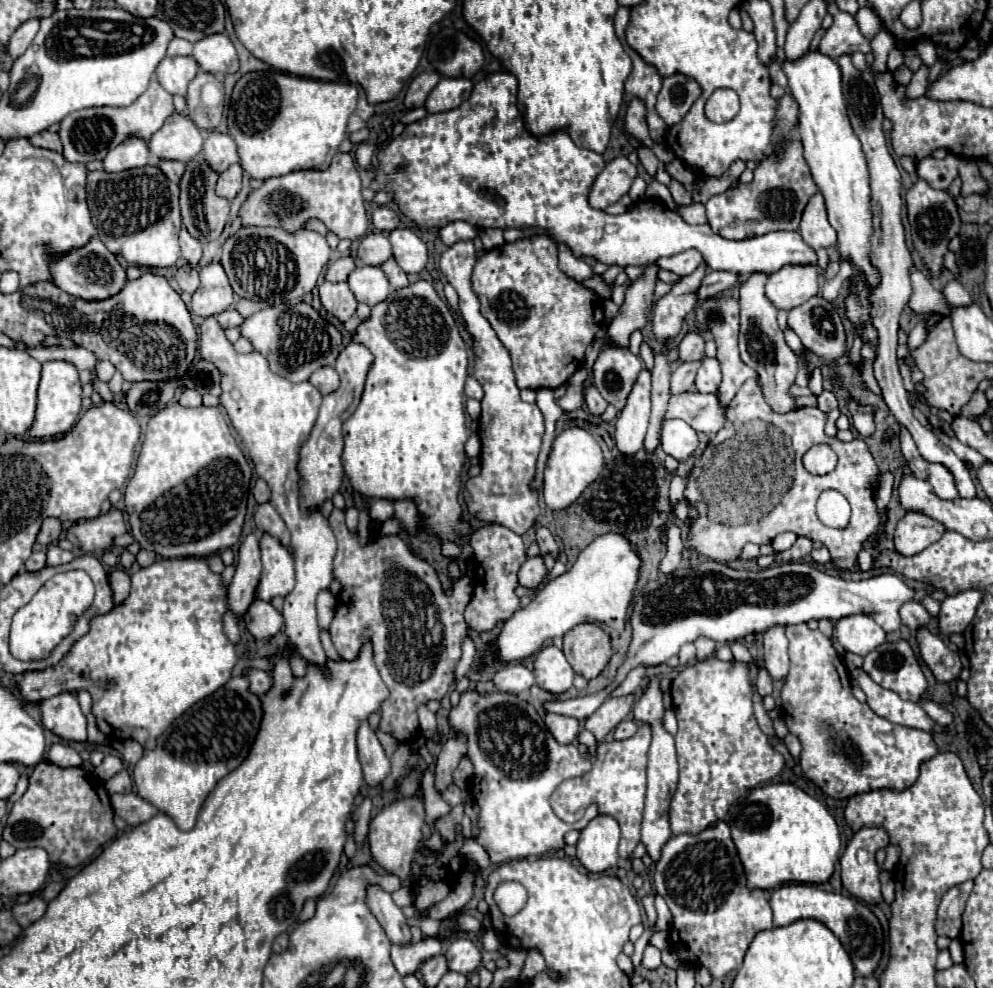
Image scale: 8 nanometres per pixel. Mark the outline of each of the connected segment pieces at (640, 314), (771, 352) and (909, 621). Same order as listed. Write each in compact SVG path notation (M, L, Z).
M656 264L646 266L644 277L630 283L618 317L608 325L608 337L612 343L626 347L630 333L636 329L644 329L648 325L658 272Z
M752 273L740 287L740 357L748 367L756 369L768 405L774 411L784 413L796 407L794 399L788 395L788 387L796 379L798 357L786 345L782 329L776 323L776 307L764 293L766 279L766 273Z
M910 601L910 603L902 605L900 607L900 617L902 617L902 623L912 627L912 629L922 629L932 619L930 613L924 609L924 605L920 601Z

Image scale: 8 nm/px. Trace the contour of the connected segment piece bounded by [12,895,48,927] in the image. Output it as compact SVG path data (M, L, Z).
M34 895L28 903L22 903L22 905L14 905L12 907L12 913L16 917L16 921L22 925L22 927L28 927L30 923L38 921L44 911L46 911L46 901L40 897L40 895Z

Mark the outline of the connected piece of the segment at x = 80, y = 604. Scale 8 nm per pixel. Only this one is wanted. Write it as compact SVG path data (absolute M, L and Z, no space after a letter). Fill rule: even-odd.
M68 571L48 579L28 605L16 611L10 629L10 653L20 661L46 659L54 647L74 631L78 617L92 605L94 585L84 571Z

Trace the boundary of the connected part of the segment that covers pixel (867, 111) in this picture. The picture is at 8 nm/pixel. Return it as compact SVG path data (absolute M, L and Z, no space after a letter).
M840 55L838 57L838 65L842 71L842 89L844 89L844 99L846 99L846 107L848 107L848 117L852 123L854 133L858 135L860 143L862 143L862 151L866 155L868 161L868 169L870 169L870 187L872 187L872 209L874 209L874 235L872 235L872 263L880 269L882 275L882 283L878 289L874 289L872 293L872 323L878 331L880 343L876 349L876 359L874 359L874 377L882 389L882 397L890 409L890 413L896 417L896 421L900 425L904 425L910 435L914 437L920 455L930 461L930 463L940 463L944 465L956 481L956 489L960 493L960 497L976 497L976 489L974 489L974 481L970 477L970 471L966 467L966 463L962 459L958 459L954 455L954 451L950 447L946 447L928 427L924 427L912 413L912 407L906 399L906 389L904 389L904 381L898 369L898 361L896 361L896 349L898 349L898 317L900 311L906 307L908 297L912 293L912 285L910 285L910 265L912 265L912 257L910 251L906 249L906 241L904 241L904 225L902 225L902 199L900 199L900 171L894 163L894 159L888 153L886 147L886 139L884 139L884 131L882 131L882 107L880 107L880 95L876 91L874 85L874 77L868 71L858 71L852 65L850 55Z

